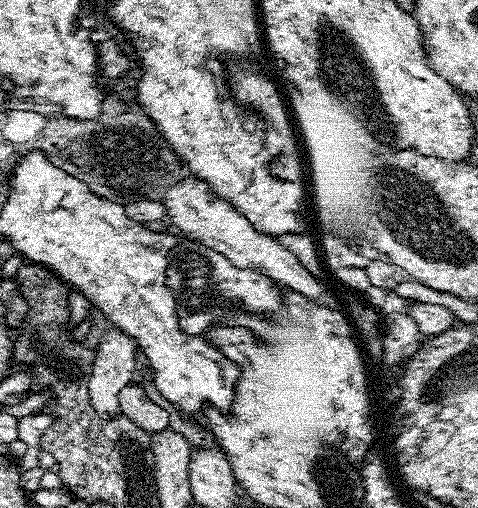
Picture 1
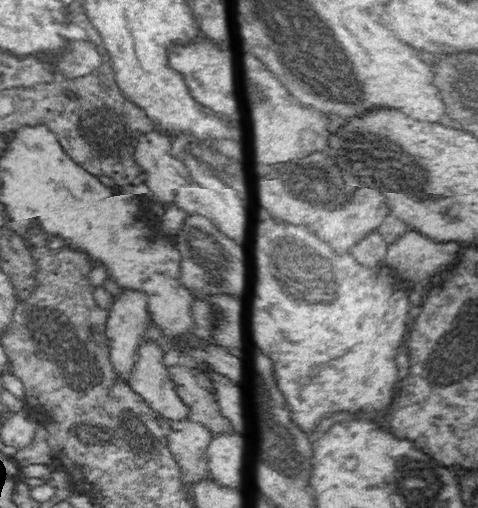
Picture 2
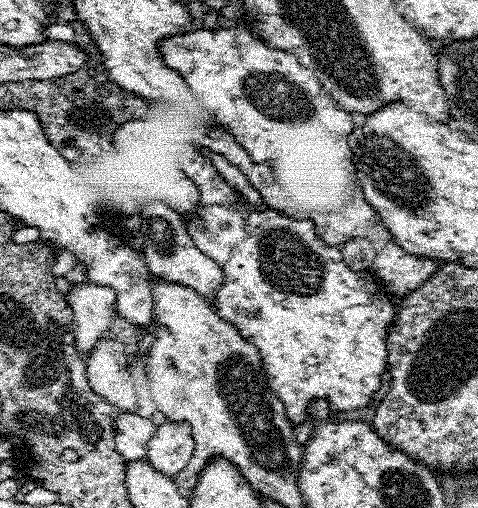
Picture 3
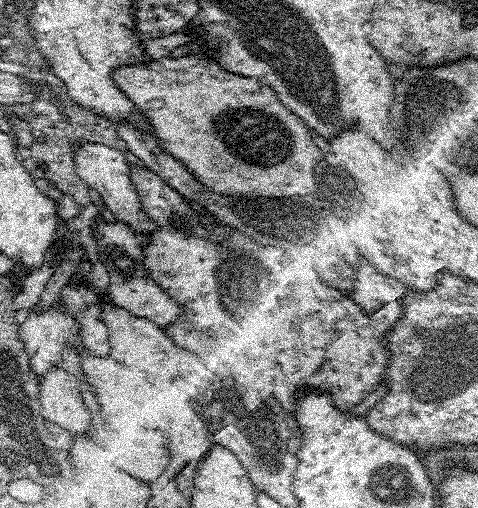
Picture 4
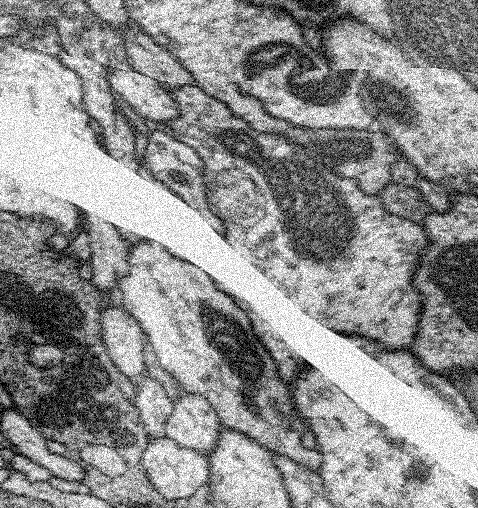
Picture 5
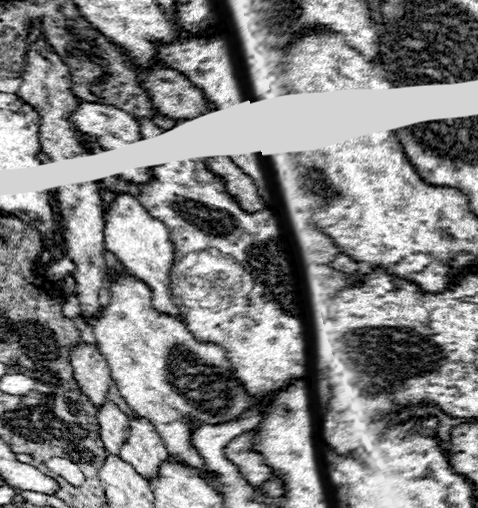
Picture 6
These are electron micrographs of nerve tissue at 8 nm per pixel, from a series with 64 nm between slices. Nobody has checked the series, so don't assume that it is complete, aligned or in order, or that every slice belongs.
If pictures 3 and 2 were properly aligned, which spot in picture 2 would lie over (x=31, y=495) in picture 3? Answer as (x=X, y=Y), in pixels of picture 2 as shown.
(x=87, y=507)

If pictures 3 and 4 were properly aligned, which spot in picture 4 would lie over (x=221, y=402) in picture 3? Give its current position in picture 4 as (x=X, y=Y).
(x=199, y=421)

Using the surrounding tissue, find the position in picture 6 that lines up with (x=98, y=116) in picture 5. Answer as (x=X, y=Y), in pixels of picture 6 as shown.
(x=57, y=150)

